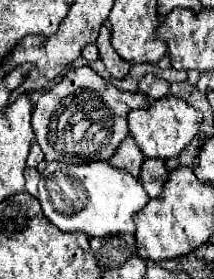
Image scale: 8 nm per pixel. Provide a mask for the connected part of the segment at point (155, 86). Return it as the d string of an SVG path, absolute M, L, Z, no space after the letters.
M146 74L146 76L140 80L138 90L140 90L142 94L146 94L148 98L158 100L158 98L164 98L164 96L170 94L170 84L168 84L166 80L154 76L154 74Z

